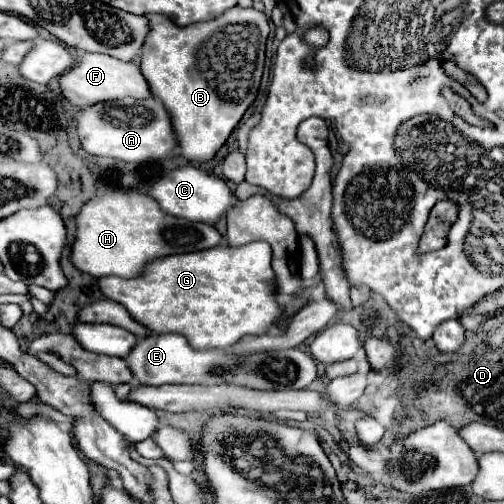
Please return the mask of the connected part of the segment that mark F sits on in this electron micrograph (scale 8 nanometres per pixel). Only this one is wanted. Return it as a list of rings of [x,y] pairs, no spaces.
[[[80,53],[78,63],[58,77],[58,85],[62,97],[76,107],[86,107],[86,103],[112,101],[122,97],[136,97],[136,99],[150,97],[146,79],[142,77],[140,69],[134,63],[124,63],[102,53]]]

